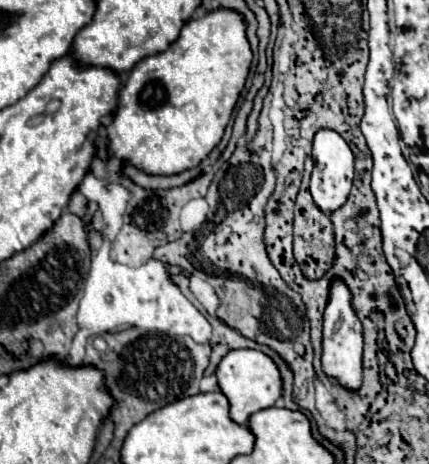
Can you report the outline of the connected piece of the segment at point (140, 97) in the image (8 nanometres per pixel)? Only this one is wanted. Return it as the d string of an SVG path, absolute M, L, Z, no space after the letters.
M213 9L199 19L191 19L167 51L141 59L121 87L115 119L107 127L111 153L127 163L141 165L141 169L149 169L149 173L181 173L181 169L199 165L221 141L237 99L245 87L253 61L251 45L245 33L247 23L241 13L233 9Z

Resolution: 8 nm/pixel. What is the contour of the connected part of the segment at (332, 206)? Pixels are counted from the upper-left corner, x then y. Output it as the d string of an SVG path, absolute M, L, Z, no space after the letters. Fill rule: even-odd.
M323 129L315 135L313 141L313 161L315 161L315 169L311 173L311 195L315 205L319 207L319 211L323 213L335 213L337 209L341 209L349 197L351 185L353 185L353 161L355 155L351 153L347 141L329 129Z

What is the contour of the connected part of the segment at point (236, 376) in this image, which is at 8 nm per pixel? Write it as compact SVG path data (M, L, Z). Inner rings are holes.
M237 349L233 353L227 353L221 365L217 367L215 375L219 379L221 391L229 399L229 405L231 405L229 415L239 425L247 425L253 413L273 407L277 399L283 397L283 381L281 381L279 367L275 365L275 361L271 361L269 355L257 349Z

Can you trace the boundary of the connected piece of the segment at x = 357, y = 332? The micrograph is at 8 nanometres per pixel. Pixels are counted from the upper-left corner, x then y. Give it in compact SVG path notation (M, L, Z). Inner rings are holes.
M341 277L331 279L329 301L323 313L323 371L337 383L349 389L361 385L361 351L363 351L363 327L353 307L353 295Z

